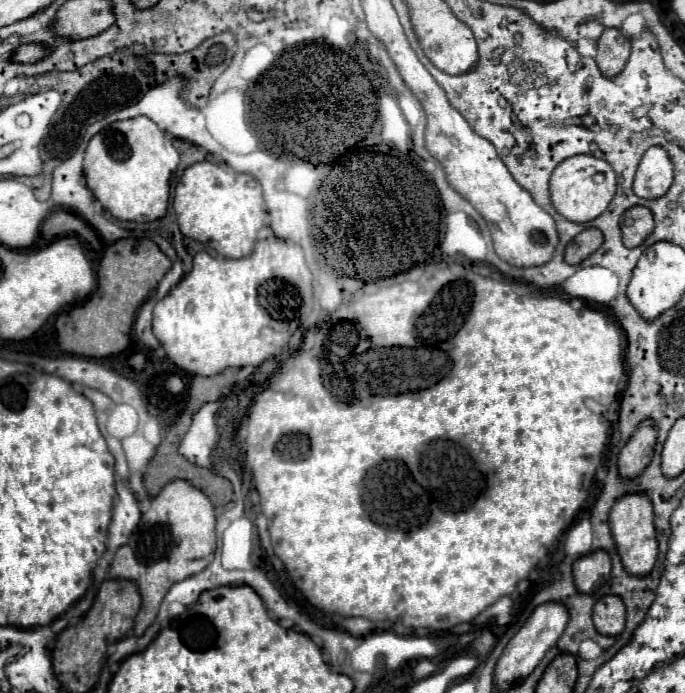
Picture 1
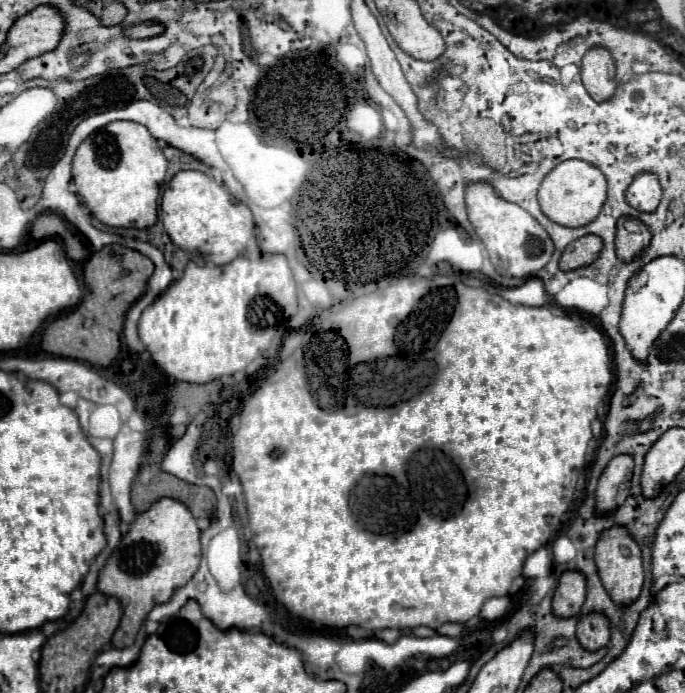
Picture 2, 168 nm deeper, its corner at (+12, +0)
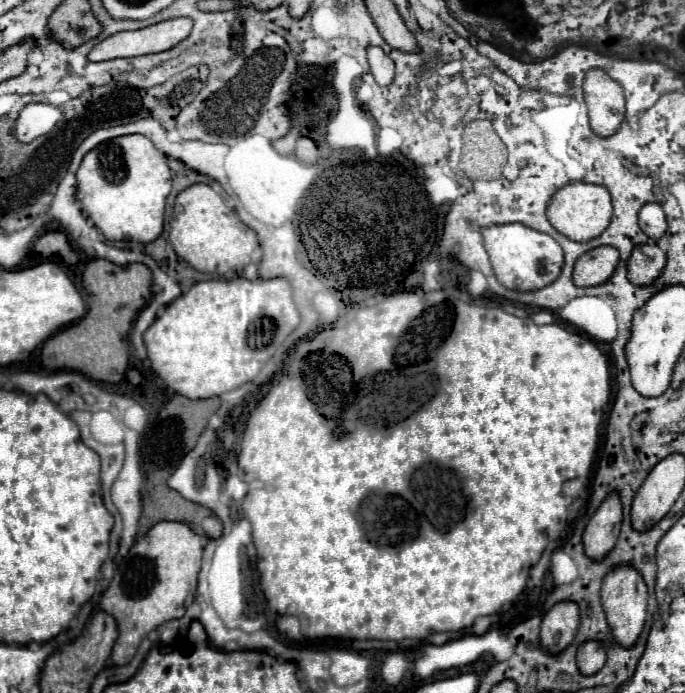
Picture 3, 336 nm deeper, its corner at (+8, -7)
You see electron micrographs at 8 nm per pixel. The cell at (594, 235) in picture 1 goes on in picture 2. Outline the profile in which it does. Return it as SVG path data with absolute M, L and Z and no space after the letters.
M594 234L582 236L566 246L566 250L562 252L562 258L560 258L560 268L564 272L568 272L568 270L576 270L580 266L592 264L598 258L600 250L602 250L602 240L598 236L594 236Z

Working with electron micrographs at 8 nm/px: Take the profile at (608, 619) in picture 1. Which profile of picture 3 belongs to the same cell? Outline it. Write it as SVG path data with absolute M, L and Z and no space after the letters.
M586 641L578 647L578 657L576 657L578 669L582 675L594 675L598 673L604 663L606 663L606 651L600 641Z

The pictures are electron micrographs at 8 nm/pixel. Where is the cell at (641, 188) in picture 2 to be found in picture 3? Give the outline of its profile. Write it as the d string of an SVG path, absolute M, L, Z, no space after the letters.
M648 203L640 209L640 215L638 215L638 221L640 221L640 229L652 239L652 241L658 241L668 225L666 225L666 215L662 211L662 207L658 203Z

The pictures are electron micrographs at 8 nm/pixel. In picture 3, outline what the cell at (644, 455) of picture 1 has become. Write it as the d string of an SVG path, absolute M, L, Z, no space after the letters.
M614 493L598 507L582 535L584 553L588 553L592 561L600 561L600 557L606 557L612 551L612 545L616 543L616 537L620 533L620 523L622 505L618 495Z

